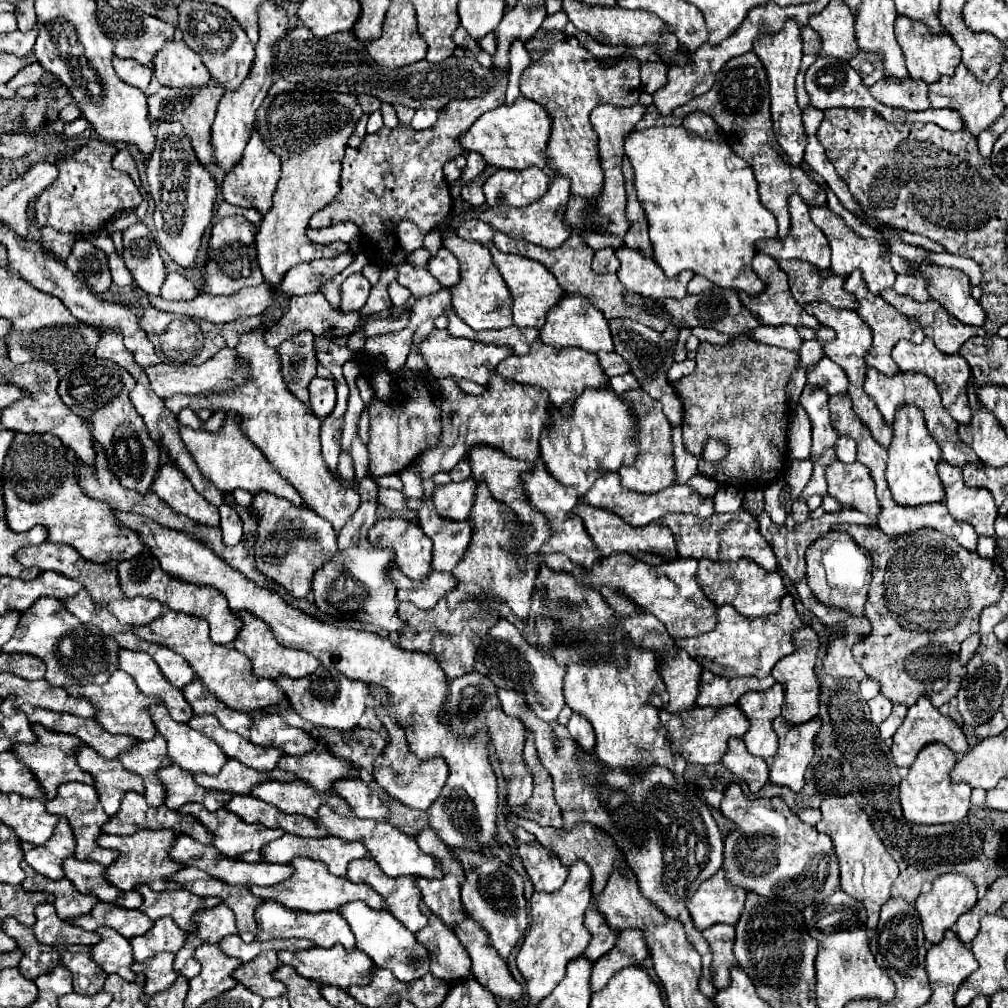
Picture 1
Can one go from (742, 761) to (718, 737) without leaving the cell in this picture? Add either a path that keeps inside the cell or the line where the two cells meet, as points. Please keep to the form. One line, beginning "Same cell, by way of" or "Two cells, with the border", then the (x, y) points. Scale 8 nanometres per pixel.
Two cells, with the border (721, 762), (722, 757), (724, 757), (724, 753), (726, 753), (726, 751), (728, 750), (728, 741), (732, 737), (743, 738)

